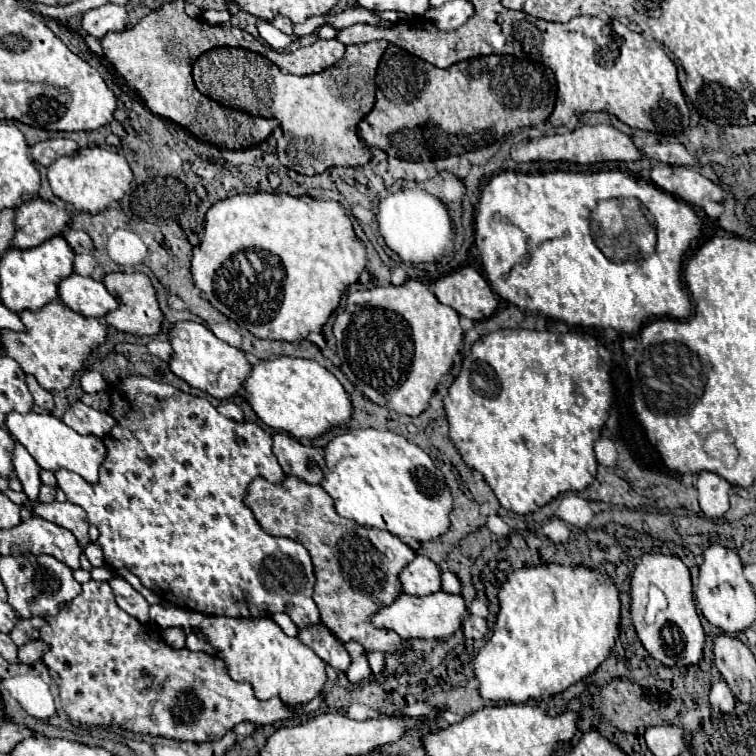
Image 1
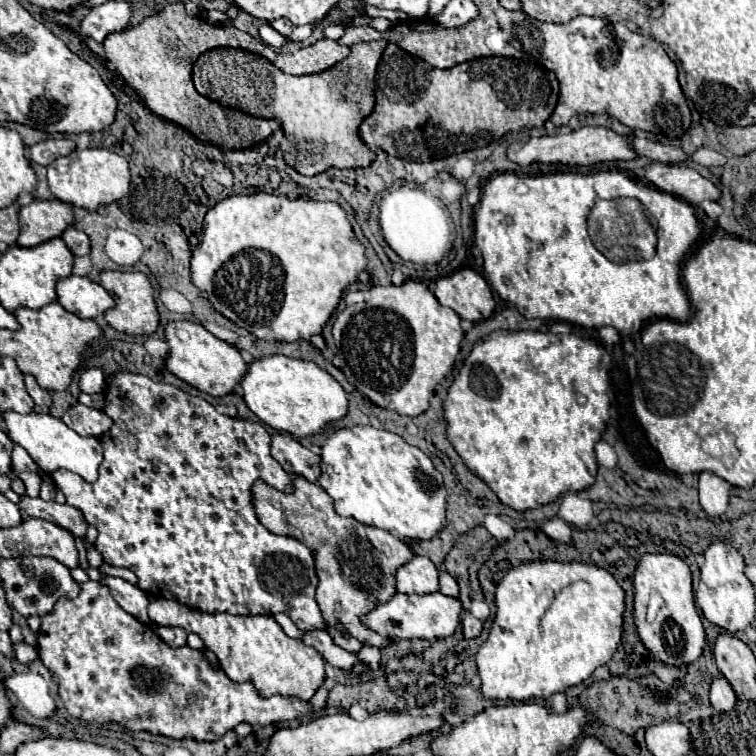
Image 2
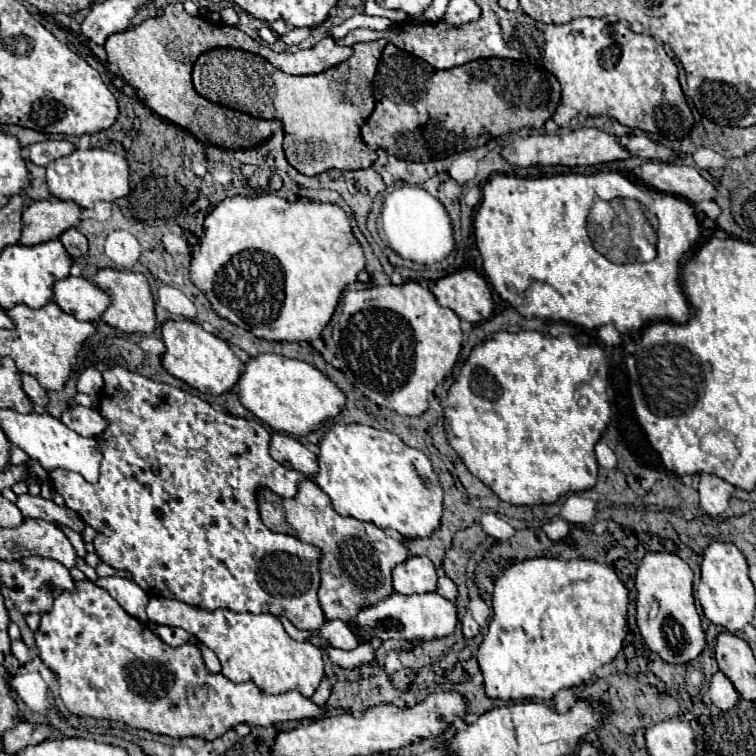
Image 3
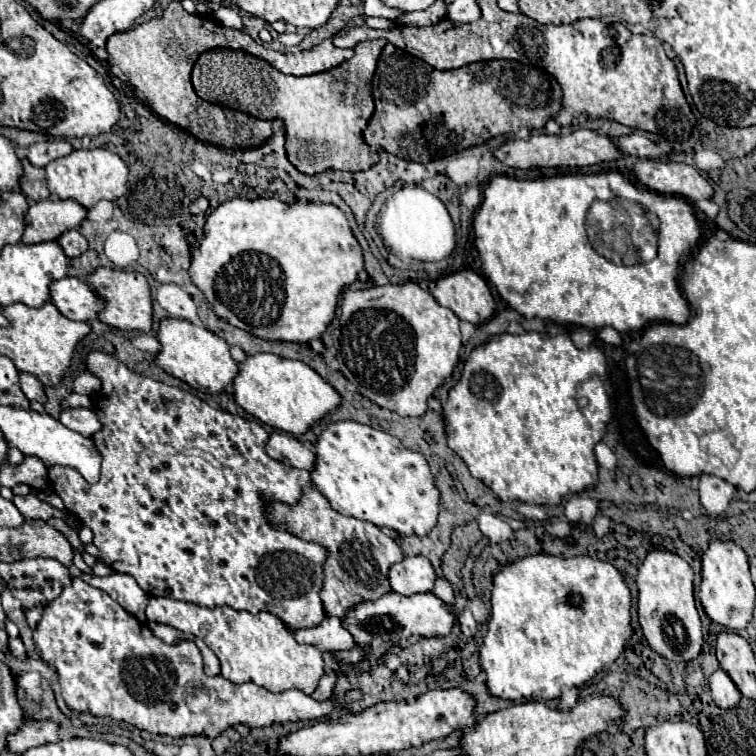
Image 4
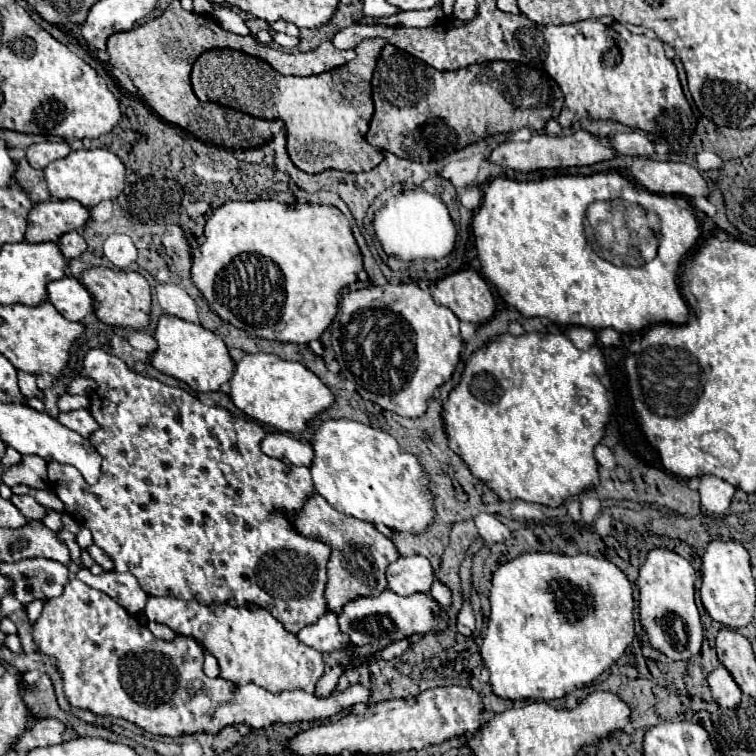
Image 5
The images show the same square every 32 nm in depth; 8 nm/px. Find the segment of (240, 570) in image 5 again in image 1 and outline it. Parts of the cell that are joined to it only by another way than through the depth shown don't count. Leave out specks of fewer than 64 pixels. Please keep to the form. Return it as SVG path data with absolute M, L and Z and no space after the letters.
M130 376L124 380L118 380L116 386L112 386L110 390L110 400L112 400L112 416L118 420L118 426L114 426L106 436L104 436L104 444L106 444L106 460L100 468L100 480L98 484L88 484L82 476L68 472L68 470L58 470L56 478L58 478L58 486L64 490L66 498L72 504L78 504L86 510L88 514L88 522L94 524L100 530L100 546L104 550L104 560L108 566L114 568L126 568L130 570L134 576L140 578L140 582L150 588L152 592L156 592L158 596L162 596L166 602L178 604L180 608L188 608L192 612L200 612L204 616L230 616L230 618L270 618L276 612L284 612L290 616L290 620L296 626L308 626L308 624L318 624L320 622L320 614L318 614L318 606L312 600L312 588L314 588L314 572L312 572L312 560L308 550L290 540L290 538L274 538L268 536L260 524L256 522L254 514L250 512L250 508L244 504L244 496L246 496L246 488L248 484L256 478L256 476L264 476L270 482L278 484L284 480L284 472L276 460L276 456L272 454L272 438L258 426L252 422L236 422L230 418L224 418L206 398L198 398L198 396L190 396L170 384L162 384L162 382L152 382L150 378L142 378L142 376Z

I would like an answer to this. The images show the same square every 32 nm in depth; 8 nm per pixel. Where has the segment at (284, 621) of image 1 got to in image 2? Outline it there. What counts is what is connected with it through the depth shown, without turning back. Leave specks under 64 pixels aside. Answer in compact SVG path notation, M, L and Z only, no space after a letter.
M280 614L280 616L278 616L278 624L282 626L282 630L284 630L290 638L300 638L300 636L302 636L302 632L294 626L294 622L292 622L288 616Z

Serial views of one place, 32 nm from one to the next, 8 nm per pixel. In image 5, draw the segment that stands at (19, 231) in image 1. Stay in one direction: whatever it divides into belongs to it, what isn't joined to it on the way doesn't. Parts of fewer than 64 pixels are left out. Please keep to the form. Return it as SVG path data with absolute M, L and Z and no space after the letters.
M46 200L32 206L26 222L24 242L56 242L70 230L82 230L90 210L76 200Z

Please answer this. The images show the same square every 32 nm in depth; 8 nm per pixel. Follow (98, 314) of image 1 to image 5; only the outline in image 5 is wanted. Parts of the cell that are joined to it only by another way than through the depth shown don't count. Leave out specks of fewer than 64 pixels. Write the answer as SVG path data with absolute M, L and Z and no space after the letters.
M72 276L48 284L48 302L52 302L64 318L74 322L80 322L94 312L92 294L84 288L84 284L78 278Z

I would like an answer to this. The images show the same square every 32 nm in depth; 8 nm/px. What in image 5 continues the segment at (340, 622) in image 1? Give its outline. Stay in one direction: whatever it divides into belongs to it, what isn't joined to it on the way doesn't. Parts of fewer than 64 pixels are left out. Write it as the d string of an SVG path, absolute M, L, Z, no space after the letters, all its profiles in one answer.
M314 492L314 496L306 500L306 508L294 516L294 530L300 536L326 540L326 544L332 548L330 564L326 564L328 612L338 614L350 600L356 600L358 596L380 596L386 590L386 568L398 560L400 554L394 548L394 542L378 532L374 524L334 510L320 494Z

